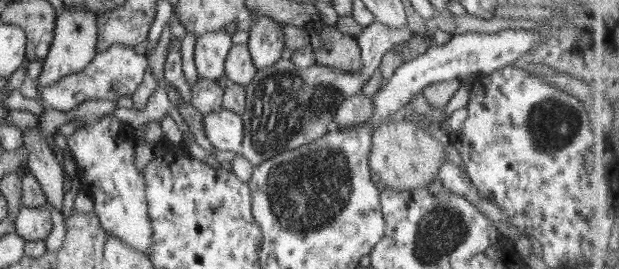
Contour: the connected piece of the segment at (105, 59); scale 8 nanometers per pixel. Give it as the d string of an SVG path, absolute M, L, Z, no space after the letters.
M114 44L106 51L97 53L82 71L67 75L48 87L38 85L37 89L42 94L42 105L45 108L70 111L82 102L92 99L118 101L120 97L132 97L144 81L146 67L149 66L145 54L138 54L132 46Z

